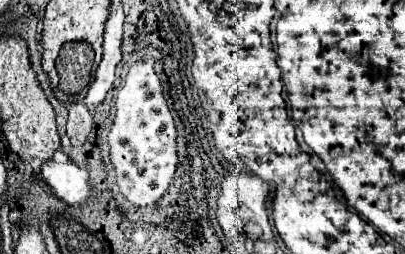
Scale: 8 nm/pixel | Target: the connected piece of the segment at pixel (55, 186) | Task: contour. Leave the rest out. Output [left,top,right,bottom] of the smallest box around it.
[41,162,93,206]

